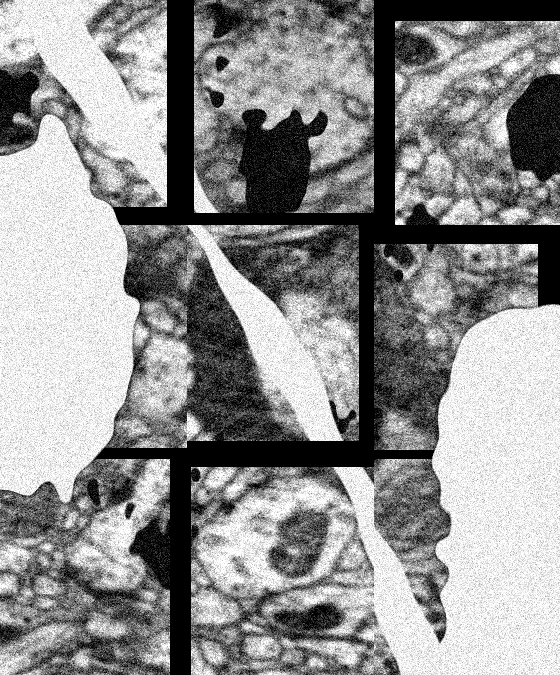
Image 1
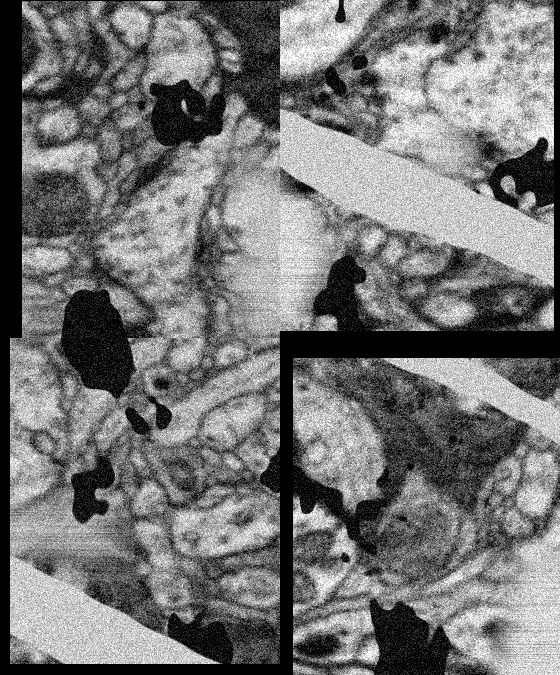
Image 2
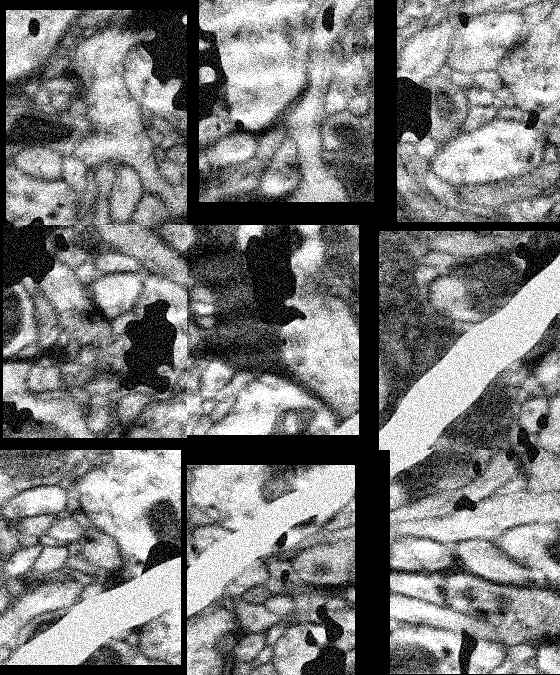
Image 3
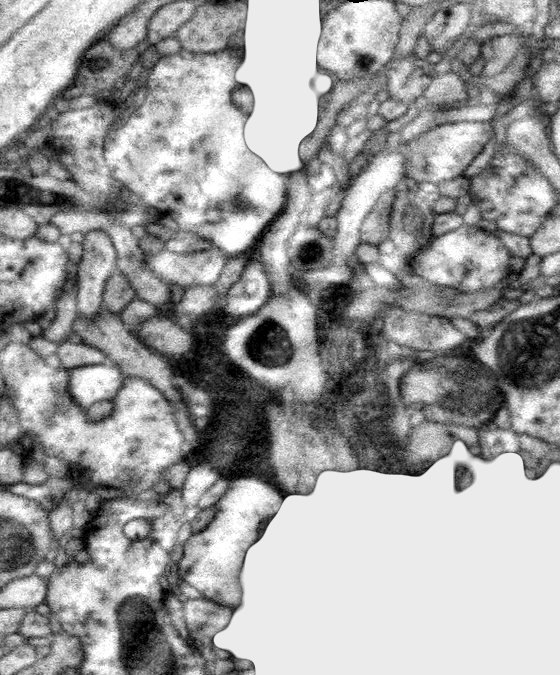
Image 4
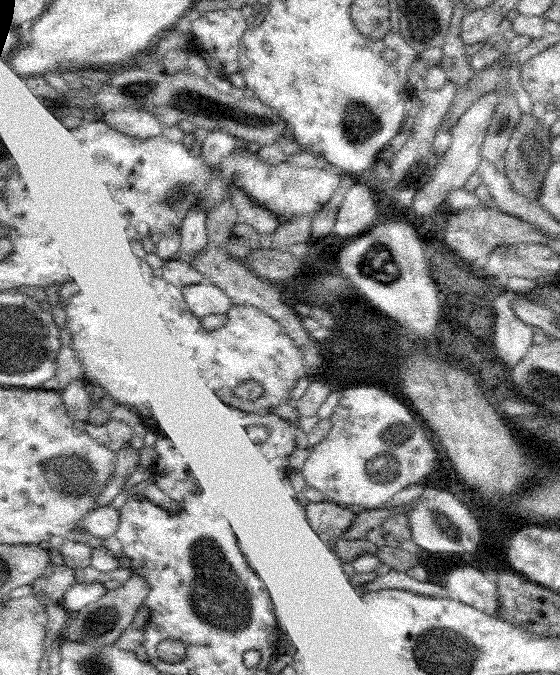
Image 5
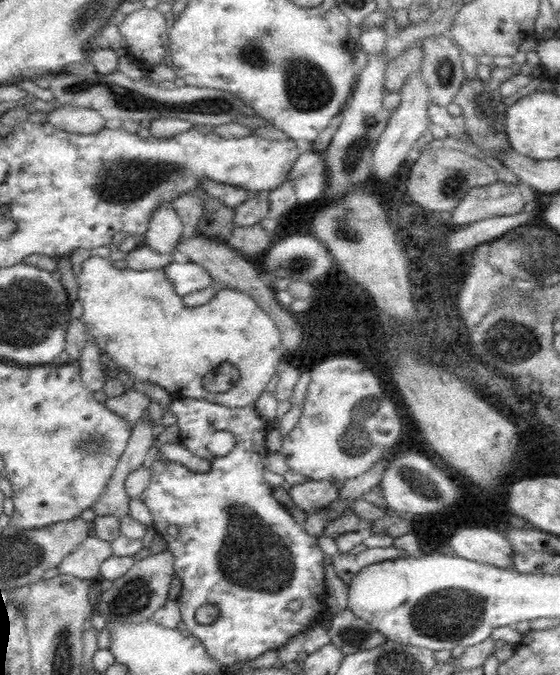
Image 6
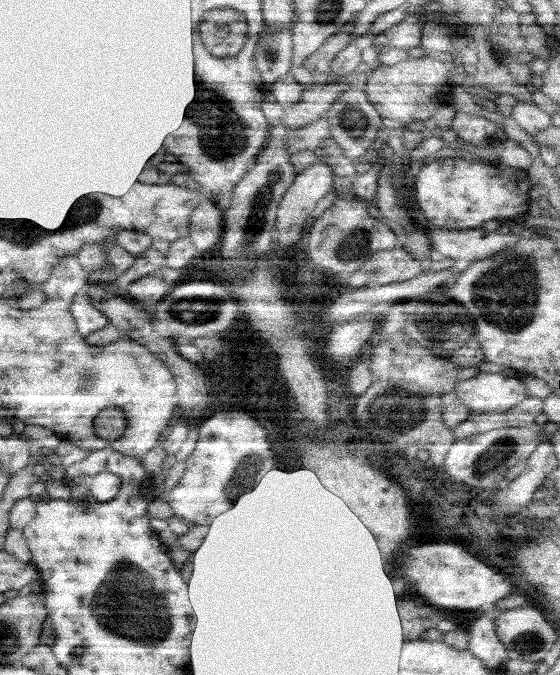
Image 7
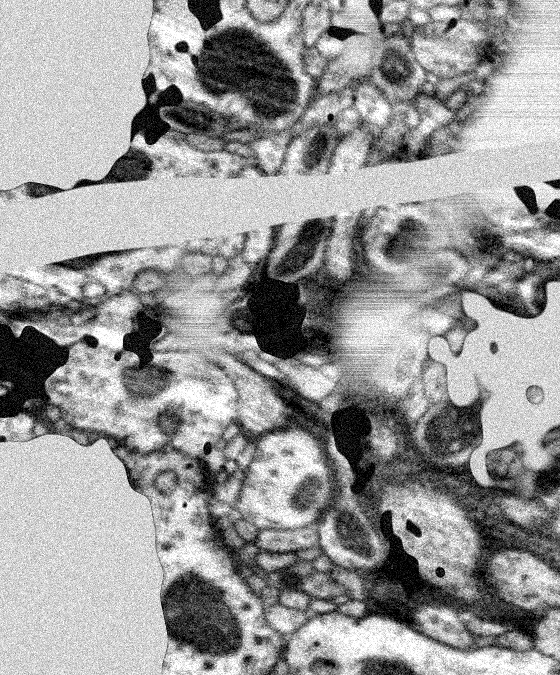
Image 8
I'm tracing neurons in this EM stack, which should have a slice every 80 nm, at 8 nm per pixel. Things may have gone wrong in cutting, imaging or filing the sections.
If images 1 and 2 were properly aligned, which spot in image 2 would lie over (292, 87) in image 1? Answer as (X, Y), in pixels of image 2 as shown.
(522, 94)

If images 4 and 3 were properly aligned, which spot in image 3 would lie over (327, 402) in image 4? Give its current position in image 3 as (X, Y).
(339, 295)

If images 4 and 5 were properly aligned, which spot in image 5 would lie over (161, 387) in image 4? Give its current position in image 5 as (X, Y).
(266, 305)

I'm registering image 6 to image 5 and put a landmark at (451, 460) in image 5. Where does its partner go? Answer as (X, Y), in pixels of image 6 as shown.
(424, 427)

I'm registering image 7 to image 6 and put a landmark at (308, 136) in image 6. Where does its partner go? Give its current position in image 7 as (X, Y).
(215, 186)

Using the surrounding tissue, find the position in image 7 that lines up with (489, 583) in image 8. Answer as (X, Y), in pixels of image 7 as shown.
(423, 578)

